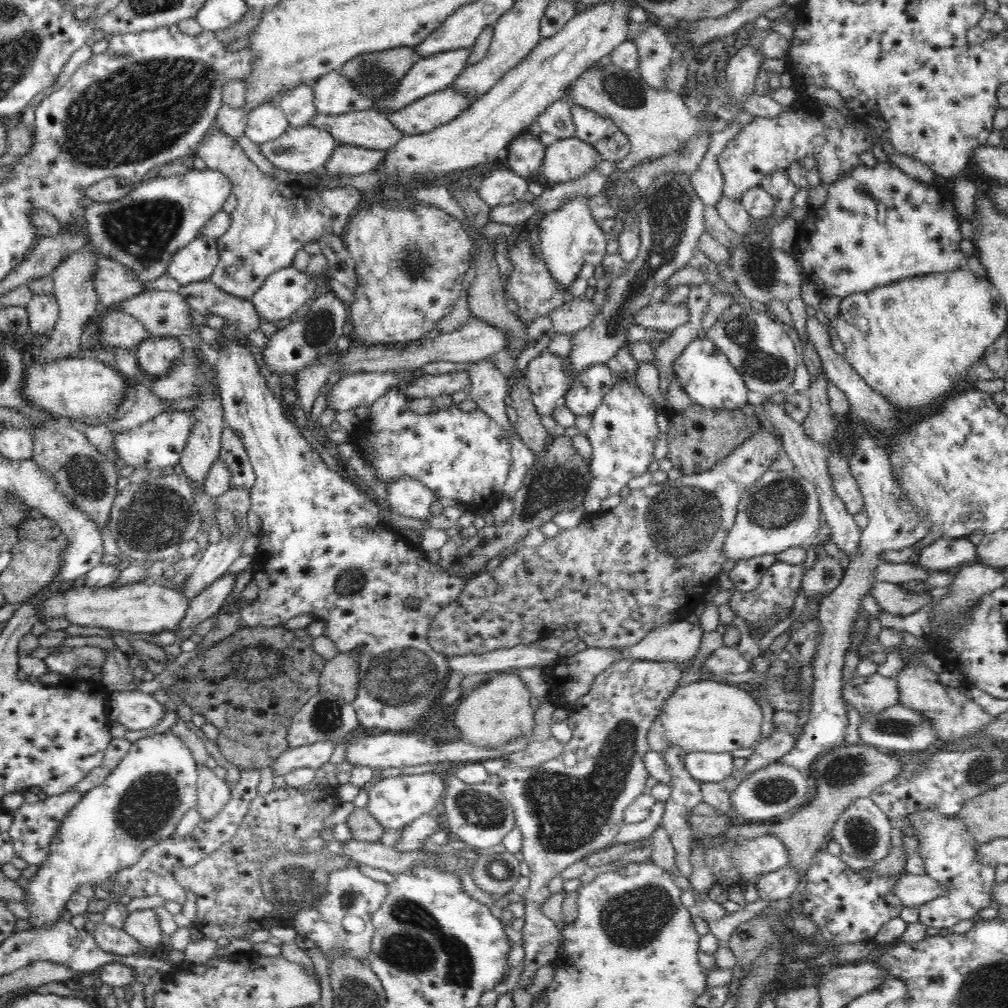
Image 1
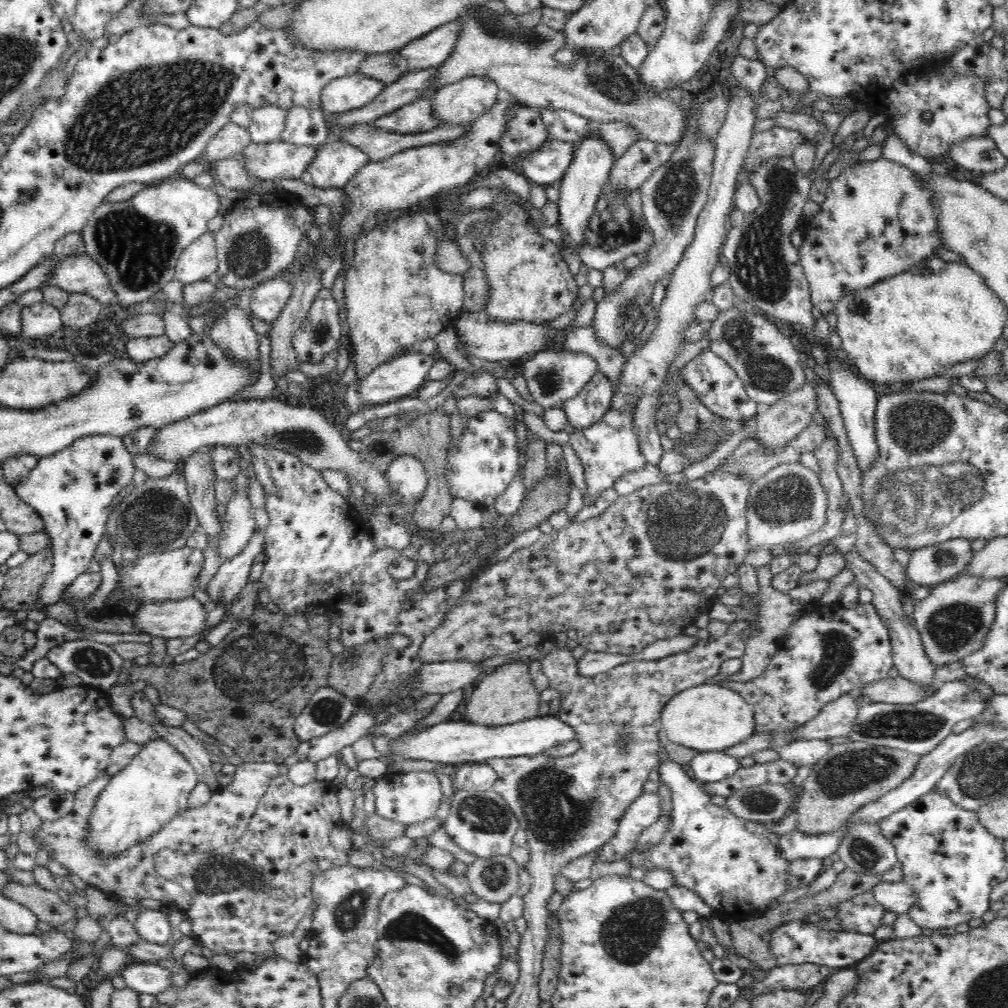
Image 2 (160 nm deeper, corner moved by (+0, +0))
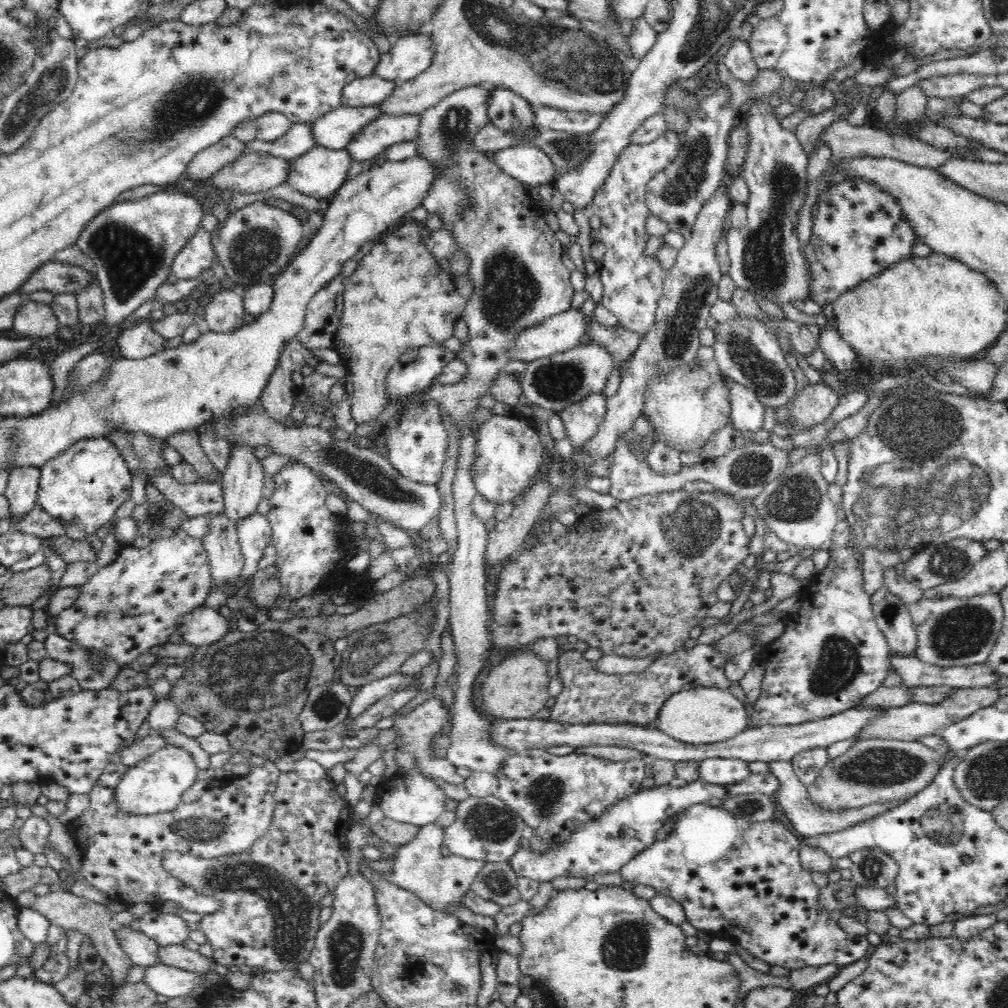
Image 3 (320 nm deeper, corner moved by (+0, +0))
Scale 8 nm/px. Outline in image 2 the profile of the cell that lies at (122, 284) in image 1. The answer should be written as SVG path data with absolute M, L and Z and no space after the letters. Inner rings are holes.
M73 255L56 264L52 276L44 282L44 288L54 286L70 293L85 293L104 306L115 302L116 295L102 267L90 256Z

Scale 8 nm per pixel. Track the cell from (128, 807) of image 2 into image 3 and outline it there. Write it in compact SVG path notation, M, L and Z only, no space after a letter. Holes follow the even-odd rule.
M166 746L152 754L142 763L130 767L125 778L118 784L116 803L122 811L136 815L151 815L174 810L180 803L180 797L190 788L197 778L198 766L194 758L184 748Z

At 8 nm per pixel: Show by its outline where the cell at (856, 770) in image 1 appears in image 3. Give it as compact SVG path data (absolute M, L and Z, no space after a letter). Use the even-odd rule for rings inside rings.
M874 738L856 742L845 754L827 762L818 781L808 785L810 799L822 809L837 811L906 800L925 790L943 768L945 755L921 742Z

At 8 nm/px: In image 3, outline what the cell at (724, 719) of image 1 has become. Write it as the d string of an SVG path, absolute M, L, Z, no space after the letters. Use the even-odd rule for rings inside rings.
M696 687L674 693L660 710L657 730L686 744L710 744L724 742L738 736L749 727L744 704L727 689Z

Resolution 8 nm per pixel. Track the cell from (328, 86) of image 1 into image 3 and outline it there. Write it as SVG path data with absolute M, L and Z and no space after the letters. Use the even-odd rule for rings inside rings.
M375 74L352 80L342 90L342 105L351 107L374 106L390 96L396 84L392 80L380 78Z

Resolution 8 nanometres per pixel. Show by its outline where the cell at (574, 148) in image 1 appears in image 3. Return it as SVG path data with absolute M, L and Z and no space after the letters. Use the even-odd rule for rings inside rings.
M510 146L494 153L494 162L517 181L538 190L541 184L553 184L555 165L536 147Z

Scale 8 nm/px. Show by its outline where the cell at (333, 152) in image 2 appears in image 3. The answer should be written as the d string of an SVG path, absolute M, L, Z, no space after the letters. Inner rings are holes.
M316 145L302 156L289 162L287 182L292 188L296 188L300 194L306 194L306 196L312 196L312 198L326 202L338 192L338 189L347 180L347 172L352 164L355 162L345 149L330 150Z

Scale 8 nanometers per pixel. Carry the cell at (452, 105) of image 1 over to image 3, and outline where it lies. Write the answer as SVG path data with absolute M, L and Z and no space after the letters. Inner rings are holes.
M381 114L363 126L344 149L356 164L372 160L394 144L417 140L420 123L420 114L400 114L400 116Z

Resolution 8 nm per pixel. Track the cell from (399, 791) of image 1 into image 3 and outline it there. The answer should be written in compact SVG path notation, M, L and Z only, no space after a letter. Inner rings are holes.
M398 772L390 778L384 778L375 788L375 801L378 802L385 818L396 822L427 826L446 811L446 794L442 788L419 773Z

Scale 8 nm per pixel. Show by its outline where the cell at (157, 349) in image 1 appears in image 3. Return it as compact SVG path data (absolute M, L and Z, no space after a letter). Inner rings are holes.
M145 319L123 330L117 341L123 358L141 360L164 349L165 338L152 329L150 319Z

